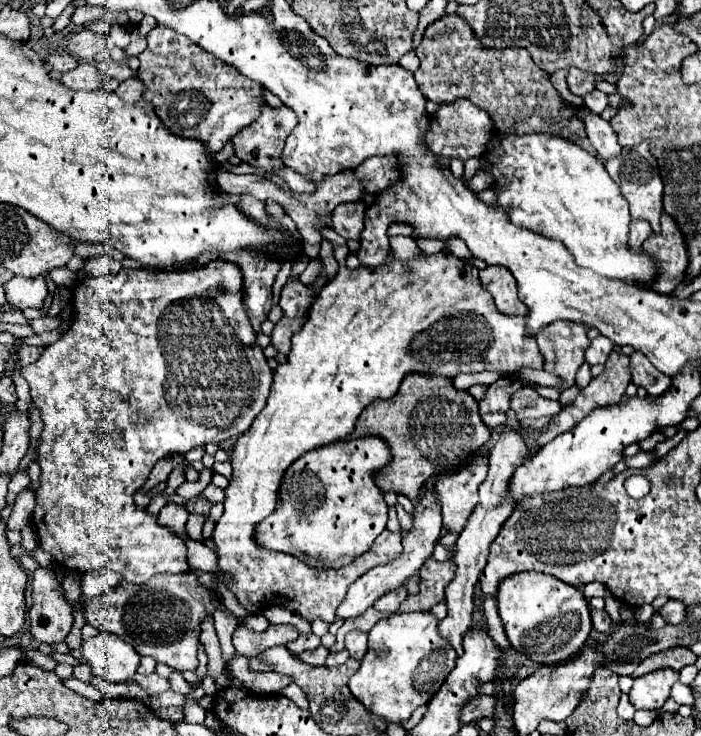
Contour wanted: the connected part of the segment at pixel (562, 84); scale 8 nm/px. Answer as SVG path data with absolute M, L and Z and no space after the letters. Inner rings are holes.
M562 69L552 74L550 80L554 88L560 92L560 95L564 98L564 100L577 105L583 104L584 100L582 97L576 96L569 91L568 86L566 85L567 75L567 70Z

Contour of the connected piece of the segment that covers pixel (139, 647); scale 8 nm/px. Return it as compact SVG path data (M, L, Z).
M184 572L184 574L160 574L160 576L154 576L150 584L142 584L142 586L122 582L114 592L86 600L84 616L86 616L86 622L92 624L96 630L110 632L114 636L120 636L124 642L132 644L140 656L152 656L156 662L168 664L170 668L184 672L184 670L194 670L198 666L196 650L198 650L200 622L204 620L206 614L212 614L212 612L214 612L214 604L208 590L204 590L198 584L192 572Z

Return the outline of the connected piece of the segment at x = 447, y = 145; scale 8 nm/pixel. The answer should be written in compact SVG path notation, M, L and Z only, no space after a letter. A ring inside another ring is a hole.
M456 100L452 104L440 106L440 110L432 116L426 142L432 148L432 152L436 152L444 158L468 160L472 156L484 154L484 148L488 146L488 140L492 138L492 134L494 134L494 124L484 110L476 108L474 104L458 104L458 100Z

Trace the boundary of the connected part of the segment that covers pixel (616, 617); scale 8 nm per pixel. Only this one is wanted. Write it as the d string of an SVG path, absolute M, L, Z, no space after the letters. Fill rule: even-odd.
M608 592L604 597L605 600L605 610L608 612L612 623L617 624L620 622L619 608L622 605L622 602L618 600L612 593Z

